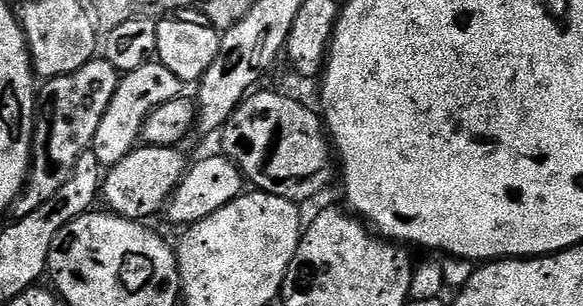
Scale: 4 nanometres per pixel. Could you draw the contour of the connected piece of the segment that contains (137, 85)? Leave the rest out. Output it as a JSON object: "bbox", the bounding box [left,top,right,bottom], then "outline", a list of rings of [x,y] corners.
{"bbox":[92,59,184,167],"outline":[[[157,59],[125,74],[119,80],[116,95],[112,95],[112,103],[108,103],[108,111],[104,111],[104,119],[100,119],[100,127],[96,131],[92,151],[100,164],[109,167],[120,163],[120,159],[124,159],[124,155],[131,153],[139,144],[148,115],[152,115],[160,103],[168,103],[168,99],[176,99],[183,93],[184,82],[172,75],[172,71],[168,71],[168,67],[164,67]]]}

